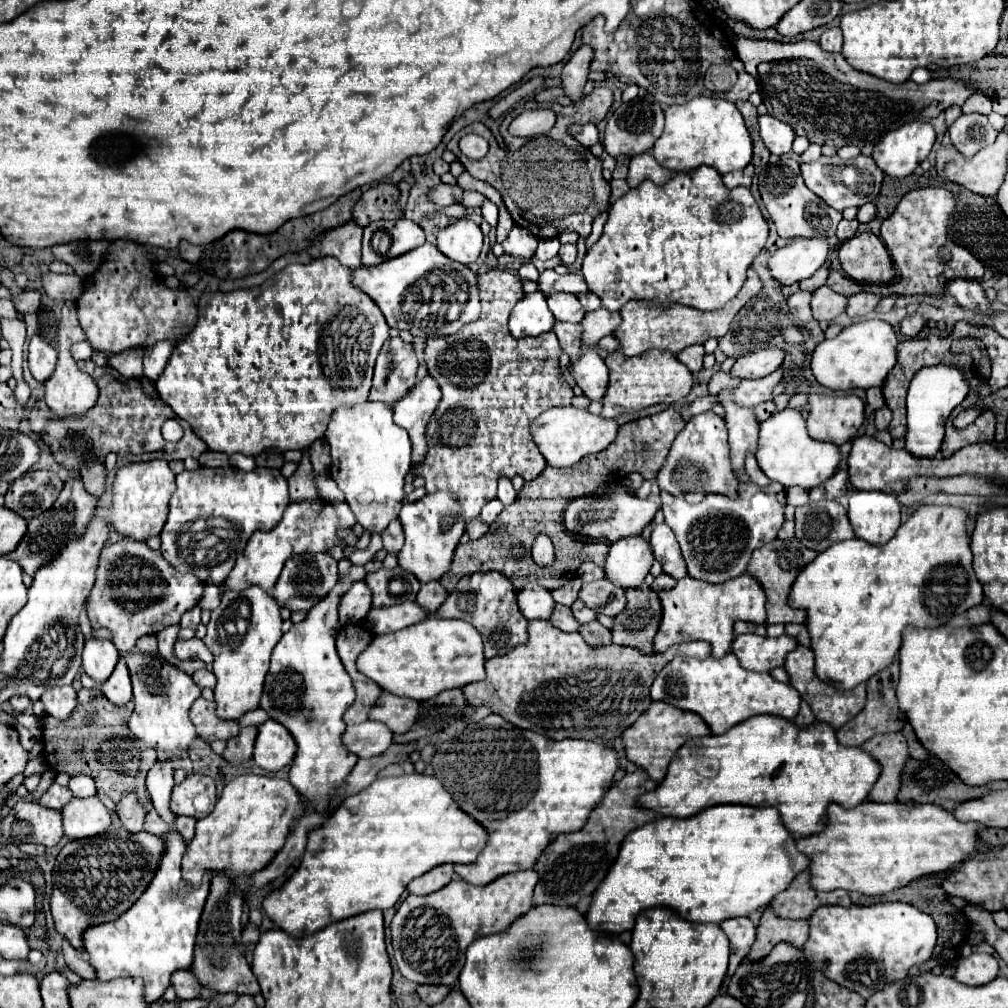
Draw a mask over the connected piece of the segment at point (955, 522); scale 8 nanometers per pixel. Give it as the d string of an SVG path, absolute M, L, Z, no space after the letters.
M923 505L899 527L889 543L871 545L853 537L831 545L799 573L789 601L809 613L805 625L809 629L811 649L815 653L815 675L819 679L839 689L853 689L895 661L901 633L907 625L939 627L951 617L983 603L983 587L971 567L965 519L967 515L957 507Z

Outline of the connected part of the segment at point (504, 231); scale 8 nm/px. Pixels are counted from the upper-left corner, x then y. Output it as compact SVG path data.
M510 214L499 215L498 223L496 226L496 242L502 243L506 239L509 231L511 231L514 225L514 221L511 218Z

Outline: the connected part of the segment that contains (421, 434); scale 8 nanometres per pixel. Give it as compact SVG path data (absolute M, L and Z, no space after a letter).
M425 377L409 391L409 395L405 395L401 401L395 403L393 421L409 433L409 439L413 445L413 455L411 455L413 467L425 461L425 455L427 455L425 429L439 401L441 401L441 391L435 379Z

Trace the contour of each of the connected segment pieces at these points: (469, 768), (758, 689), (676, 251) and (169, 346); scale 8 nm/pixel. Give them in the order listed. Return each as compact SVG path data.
M495 713L487 715L475 725L469 725L465 733L453 741L445 741L435 751L431 767L445 789L453 793L457 805L479 821L489 833L487 845L475 863L455 865L457 877L469 881L471 885L489 885L489 881L495 881L505 873L533 869L537 857L549 845L549 841L561 834L573 833L585 825L591 809L601 801L605 789L611 787L613 775L619 769L617 753L601 743L577 739L553 741L533 731L519 729Z
M727 653L721 659L675 657L659 671L657 679L653 681L651 699L665 701L673 707L701 715L713 735L721 735L753 715L777 715L793 721L801 703L799 693L791 685L775 681L769 673L743 669L733 653Z
M699 167L693 173L677 173L673 179L669 179L665 185L655 185L651 181L643 181L639 187L631 189L627 195L623 195L621 199L617 199L611 209L609 209L609 219L605 223L603 235L601 239L591 247L591 251L585 255L583 259L583 277L589 285L589 291L599 295L601 303L605 309L609 311L619 311L627 301L653 301L651 305L673 305L673 303L681 303L685 307L693 307L693 309L701 309L701 311L713 311L713 309L721 309L727 301L731 301L743 281L745 281L745 271L749 269L751 261L761 253L761 249L767 243L767 221L763 219L751 191L747 187L735 187L735 189L727 189L721 181L721 189L719 189L719 179L721 175L711 169L711 167Z
M163 341L157 343L149 349L145 349L145 359L143 359L143 367L145 367L145 377L151 381L157 381L157 377L161 375L161 371L165 369L169 355L173 351L173 343Z

